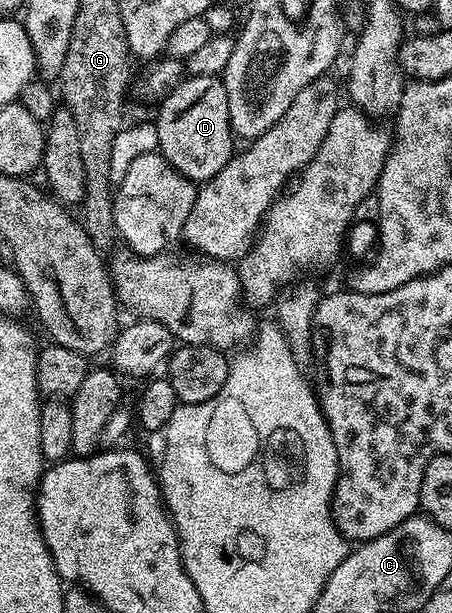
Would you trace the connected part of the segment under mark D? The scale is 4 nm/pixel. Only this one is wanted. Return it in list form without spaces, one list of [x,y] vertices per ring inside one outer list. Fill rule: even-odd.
[[[185,76],[170,95],[159,102],[154,118],[158,131],[159,152],[181,175],[193,183],[214,179],[234,155],[234,134],[230,123],[230,103],[226,103],[226,87],[220,77]]]

